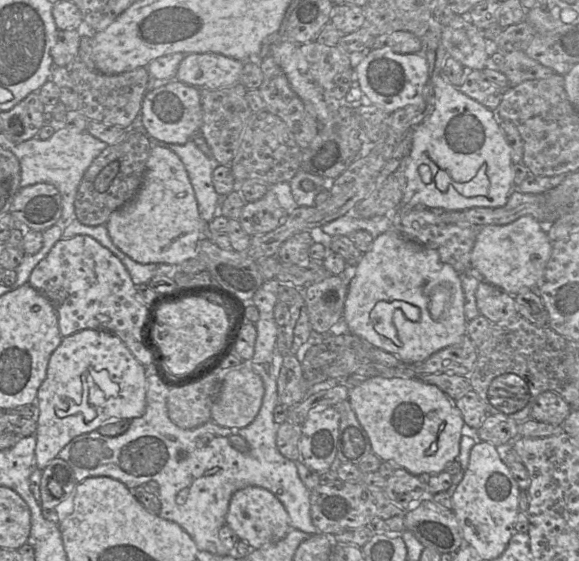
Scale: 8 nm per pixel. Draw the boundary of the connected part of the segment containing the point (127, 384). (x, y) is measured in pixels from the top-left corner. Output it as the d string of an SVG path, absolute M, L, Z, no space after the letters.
M82 329L63 337L51 354L37 401L36 468L44 470L75 437L97 431L108 421L132 420L145 413L145 366L116 335L105 330Z

